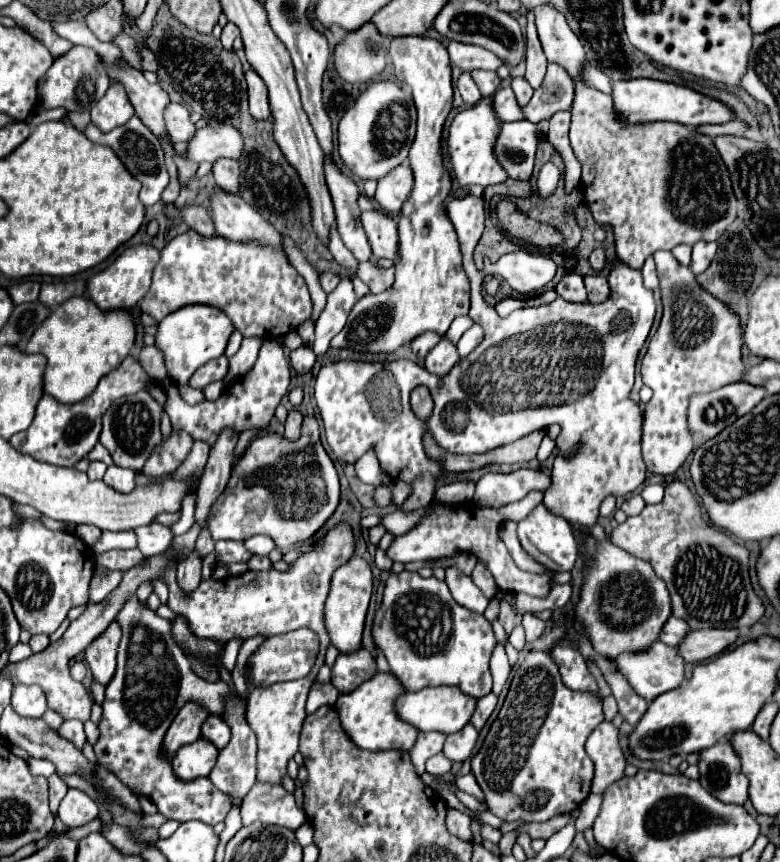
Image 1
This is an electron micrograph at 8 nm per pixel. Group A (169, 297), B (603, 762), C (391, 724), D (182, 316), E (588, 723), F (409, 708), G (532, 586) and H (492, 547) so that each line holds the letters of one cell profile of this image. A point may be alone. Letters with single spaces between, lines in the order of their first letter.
A
B
C
D
E
F
G H

